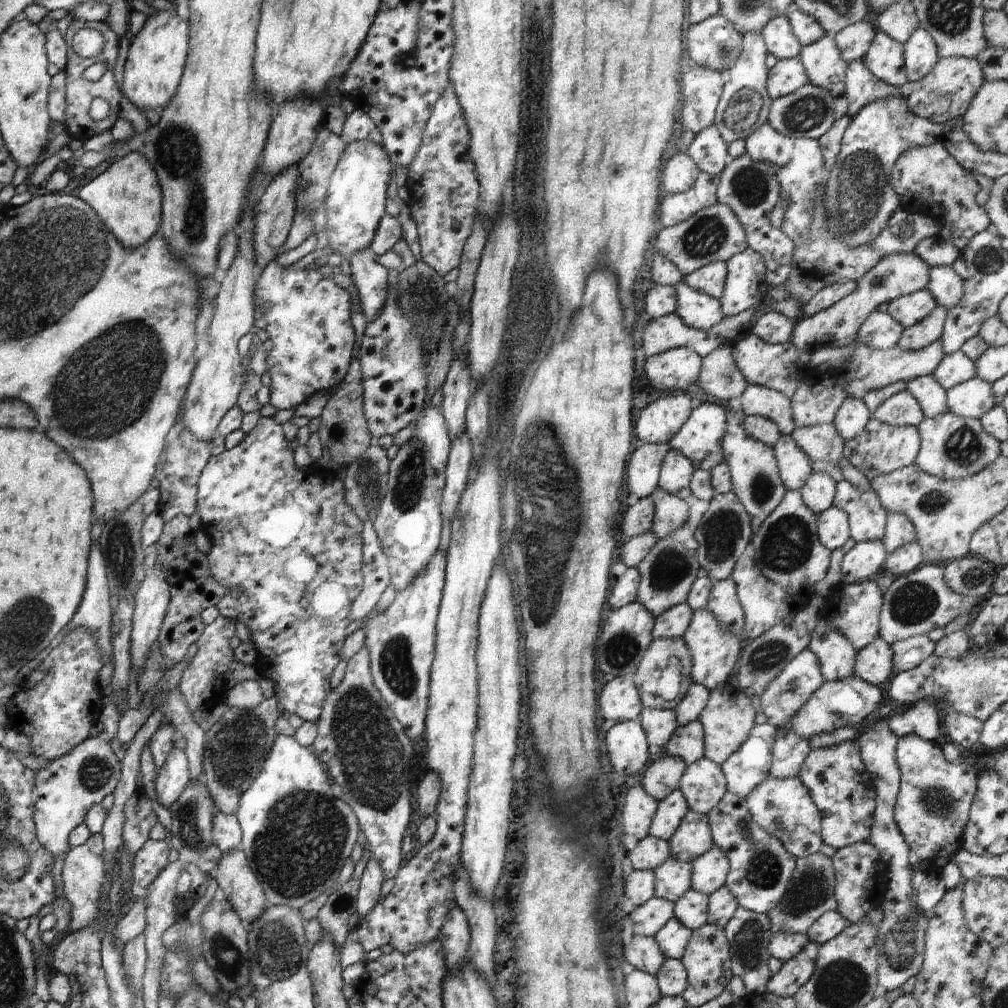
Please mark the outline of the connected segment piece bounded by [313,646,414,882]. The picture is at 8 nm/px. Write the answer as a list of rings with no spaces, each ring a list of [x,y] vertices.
[[[362,649],[347,661],[346,674],[340,686],[326,696],[320,719],[317,721],[317,736],[314,740],[314,754],[324,766],[332,783],[342,787],[341,800],[350,806],[357,817],[359,830],[370,846],[373,859],[383,873],[383,882],[396,879],[402,866],[401,843],[406,836],[412,818],[412,756],[414,744],[405,736],[405,730],[398,723],[388,704],[376,689],[370,669],[369,649]]]

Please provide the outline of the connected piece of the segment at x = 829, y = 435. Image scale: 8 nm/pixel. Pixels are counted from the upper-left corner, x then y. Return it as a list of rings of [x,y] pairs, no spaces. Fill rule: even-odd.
[[[833,423],[796,427],[791,436],[810,458],[813,473],[828,474],[836,484],[844,479],[838,467],[838,461],[844,457],[844,440]]]

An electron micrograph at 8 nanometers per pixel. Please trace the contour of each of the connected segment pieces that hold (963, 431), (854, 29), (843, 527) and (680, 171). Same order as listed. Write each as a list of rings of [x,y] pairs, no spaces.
[[[949,411],[935,418],[925,418],[917,428],[921,448],[915,464],[923,472],[940,479],[962,479],[977,474],[1001,454],[1000,444],[984,431],[979,419],[963,418]]]
[[[861,21],[834,34],[833,38],[842,59],[848,64],[864,59],[877,34],[868,22]]]
[[[832,506],[818,516],[817,534],[820,543],[830,551],[846,544],[851,538],[849,534],[849,519],[846,512]]]
[[[680,152],[672,156],[662,170],[662,186],[666,193],[682,193],[689,190],[696,182],[699,174],[698,166],[688,152]]]

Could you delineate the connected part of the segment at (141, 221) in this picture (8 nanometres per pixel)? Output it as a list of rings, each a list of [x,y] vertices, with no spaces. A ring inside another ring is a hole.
[[[136,151],[126,153],[123,157],[117,158],[116,162],[106,172],[88,182],[78,192],[77,198],[86,202],[100,216],[99,220],[124,249],[142,247],[142,244],[145,244],[160,231],[162,194],[159,181],[151,163],[147,162]]]

